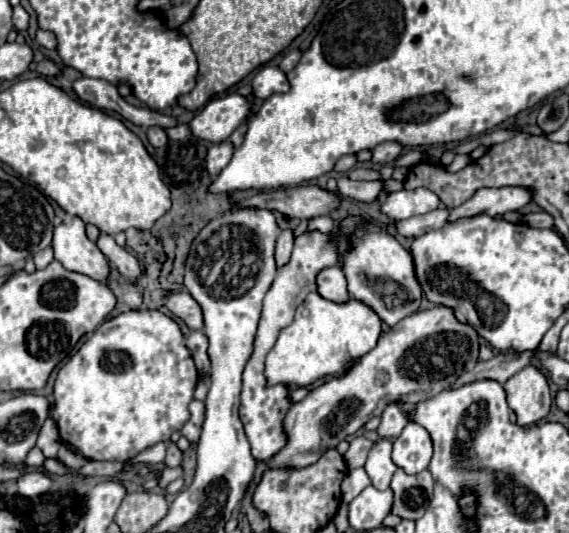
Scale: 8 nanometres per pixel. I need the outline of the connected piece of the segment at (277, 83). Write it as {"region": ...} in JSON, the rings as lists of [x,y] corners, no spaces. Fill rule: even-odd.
{"region":[[[264,66],[252,80],[252,94],[260,100],[266,100],[276,92],[288,92],[288,88],[286,74],[276,66]]]}

